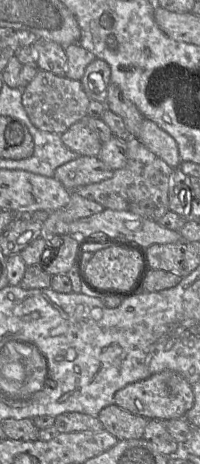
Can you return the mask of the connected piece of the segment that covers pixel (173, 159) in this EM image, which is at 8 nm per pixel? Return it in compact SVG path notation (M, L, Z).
M144 118L139 141L153 154L166 162L173 169L178 169L182 160L176 141L155 122Z

